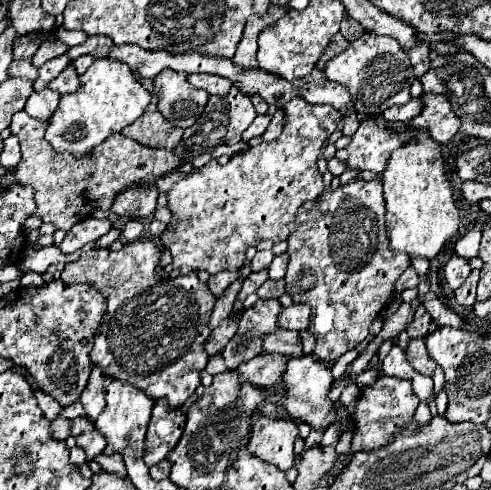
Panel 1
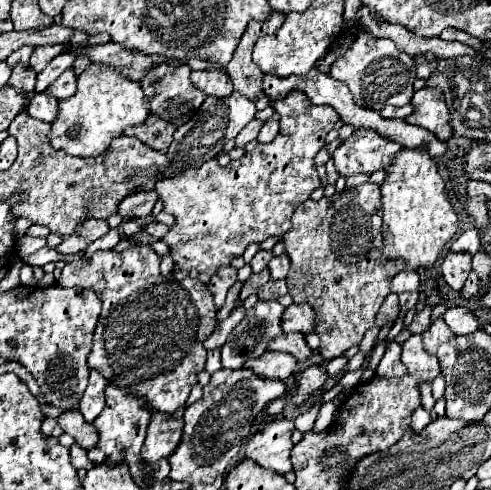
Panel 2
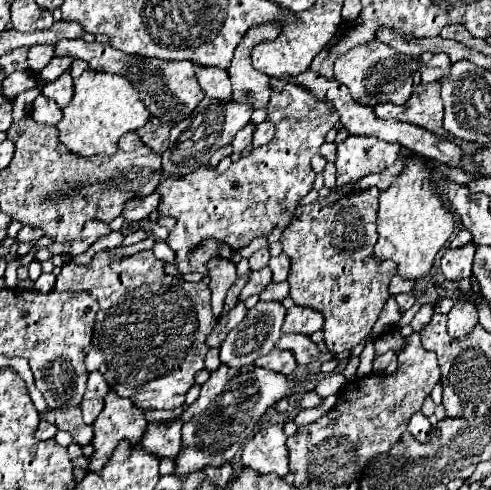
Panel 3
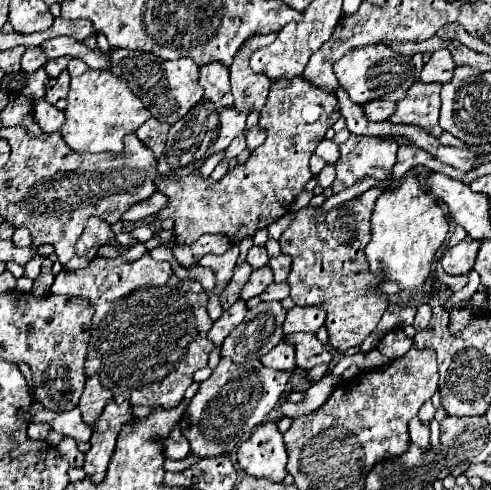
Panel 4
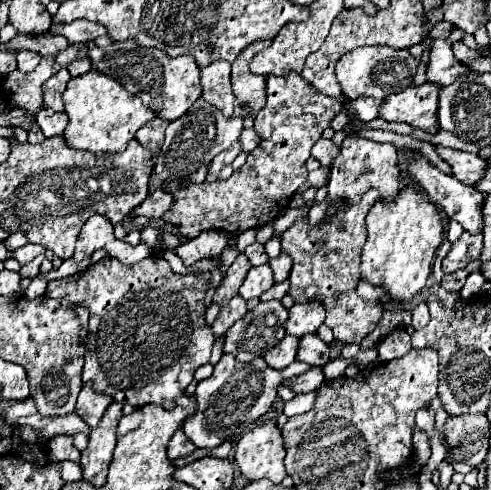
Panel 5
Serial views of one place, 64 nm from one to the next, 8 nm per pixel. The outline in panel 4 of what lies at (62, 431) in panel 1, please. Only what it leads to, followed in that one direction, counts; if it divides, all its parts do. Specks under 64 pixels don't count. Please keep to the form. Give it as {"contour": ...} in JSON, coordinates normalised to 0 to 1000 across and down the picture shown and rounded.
{"contour":[[[61,865],[57,869],[57,890],[65,898],[90,898],[98,890],[98,882],[102,882],[98,865]]]}

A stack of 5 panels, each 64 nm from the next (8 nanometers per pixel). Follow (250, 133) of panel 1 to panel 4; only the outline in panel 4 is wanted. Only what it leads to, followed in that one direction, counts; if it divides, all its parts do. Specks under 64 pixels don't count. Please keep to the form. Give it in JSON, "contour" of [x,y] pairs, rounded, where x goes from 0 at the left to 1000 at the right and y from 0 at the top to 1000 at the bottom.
{"contour":[[[489,273],[489,278],[481,278],[473,290],[468,290],[468,298],[456,306],[456,322],[452,327],[460,327],[460,331],[468,331],[468,327],[477,327],[493,306],[501,302],[501,290],[497,290],[497,273]]]}

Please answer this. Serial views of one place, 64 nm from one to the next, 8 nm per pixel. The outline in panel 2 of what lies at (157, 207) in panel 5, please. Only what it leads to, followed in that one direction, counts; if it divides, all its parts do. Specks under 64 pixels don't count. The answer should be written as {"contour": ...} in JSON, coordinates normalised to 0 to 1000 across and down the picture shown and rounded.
{"contour":[[[314,388],[310,392],[277,392],[248,408],[248,416],[240,420],[240,437],[248,445],[297,445],[310,433],[318,412],[322,412],[322,396]]]}

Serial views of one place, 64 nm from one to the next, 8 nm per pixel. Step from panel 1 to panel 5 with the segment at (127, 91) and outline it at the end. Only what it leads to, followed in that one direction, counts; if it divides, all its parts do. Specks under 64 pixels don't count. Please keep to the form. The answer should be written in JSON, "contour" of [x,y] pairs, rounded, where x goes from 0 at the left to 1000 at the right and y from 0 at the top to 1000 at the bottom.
{"contour":[[[183,143],[171,155],[143,159],[138,180],[130,184],[130,216],[143,241],[130,282],[143,302],[179,306],[179,310],[253,310],[261,286],[273,282],[285,257],[318,241],[310,220],[293,216],[277,192],[265,192],[224,155],[212,155],[196,143]]]}

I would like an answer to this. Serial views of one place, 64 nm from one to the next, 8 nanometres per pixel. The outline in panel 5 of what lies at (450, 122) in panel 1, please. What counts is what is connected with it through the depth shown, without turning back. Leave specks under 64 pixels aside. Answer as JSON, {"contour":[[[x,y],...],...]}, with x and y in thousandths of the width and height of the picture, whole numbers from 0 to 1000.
{"contour":[[[835,176],[823,188],[786,196],[774,212],[774,241],[790,249],[827,249],[868,269],[892,269],[892,176]]]}

